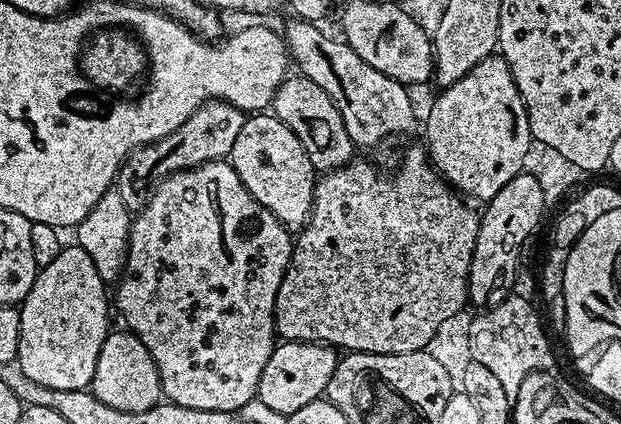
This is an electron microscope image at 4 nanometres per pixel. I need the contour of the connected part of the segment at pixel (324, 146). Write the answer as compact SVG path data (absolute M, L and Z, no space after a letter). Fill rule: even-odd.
M292 74L285 77L275 92L270 108L273 114L296 134L317 173L323 174L352 162L356 147L346 133L346 126L343 125L338 108L326 94L326 90L319 88L305 76Z

